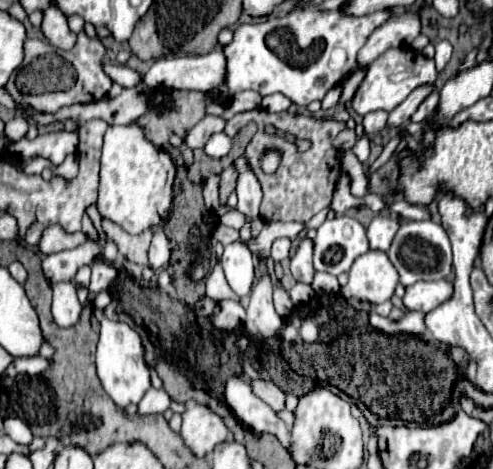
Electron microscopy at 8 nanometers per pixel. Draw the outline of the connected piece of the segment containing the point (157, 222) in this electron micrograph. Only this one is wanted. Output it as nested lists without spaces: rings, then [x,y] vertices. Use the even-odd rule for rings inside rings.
[[[109,125],[101,157],[101,185],[97,209],[101,217],[121,225],[127,233],[139,233],[145,227],[155,227],[157,235],[149,245],[149,263],[163,267],[171,257],[171,241],[165,235],[165,221],[171,207],[175,165],[171,157],[149,143],[137,125]]]

